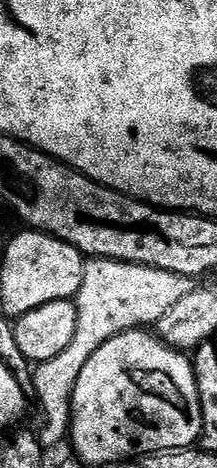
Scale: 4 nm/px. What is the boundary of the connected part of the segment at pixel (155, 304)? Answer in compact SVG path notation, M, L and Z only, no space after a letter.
M91 258L84 263L81 290L73 298L77 310L76 337L61 354L57 354L52 360L40 363L33 372L33 396L35 392L36 398L39 399L39 408L43 411L43 425L37 428L37 435L44 449L51 450L62 440L64 443L68 439L71 431L71 399L85 362L89 362L89 358L93 358L97 349L105 346L105 342L109 342L109 338L117 338L117 334L131 332L140 326L158 325L160 318L169 314L169 310L177 306L177 302L185 298L185 294L189 294L192 287L192 277L178 276L169 270L157 270L144 264L130 264L102 258Z

